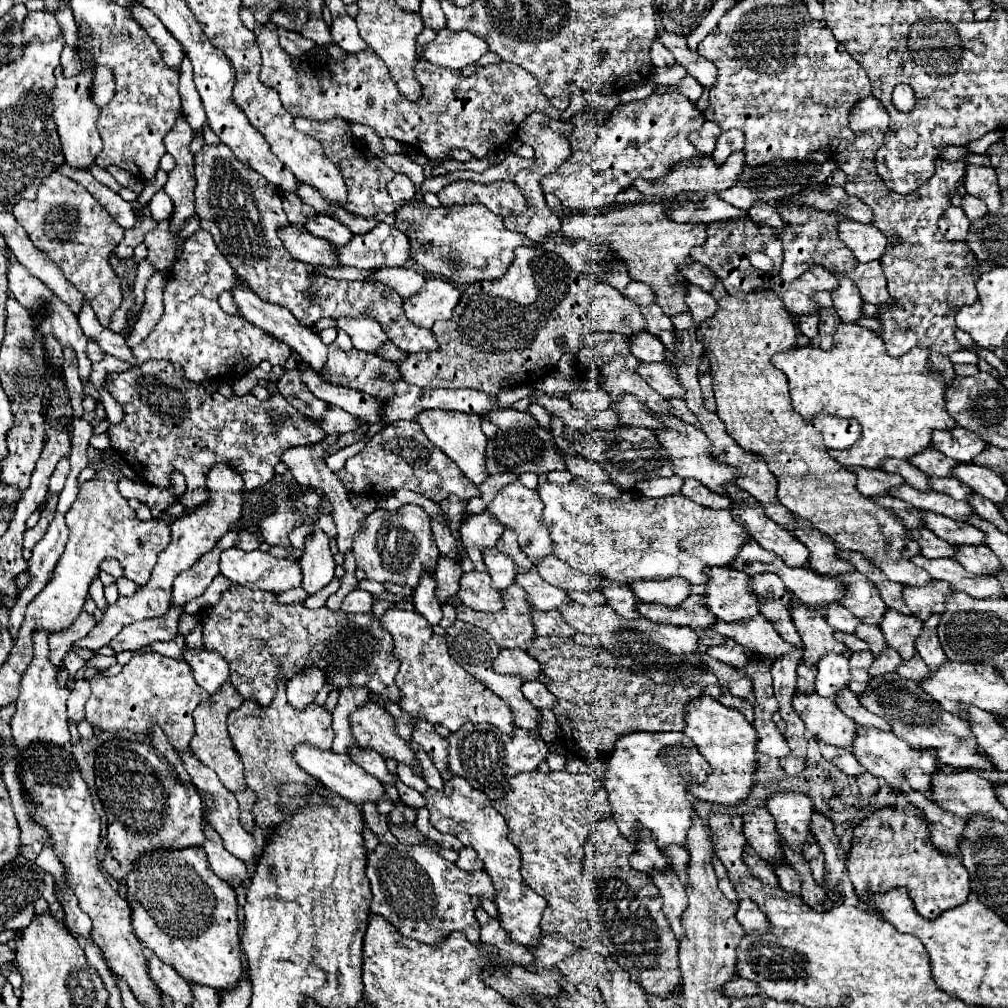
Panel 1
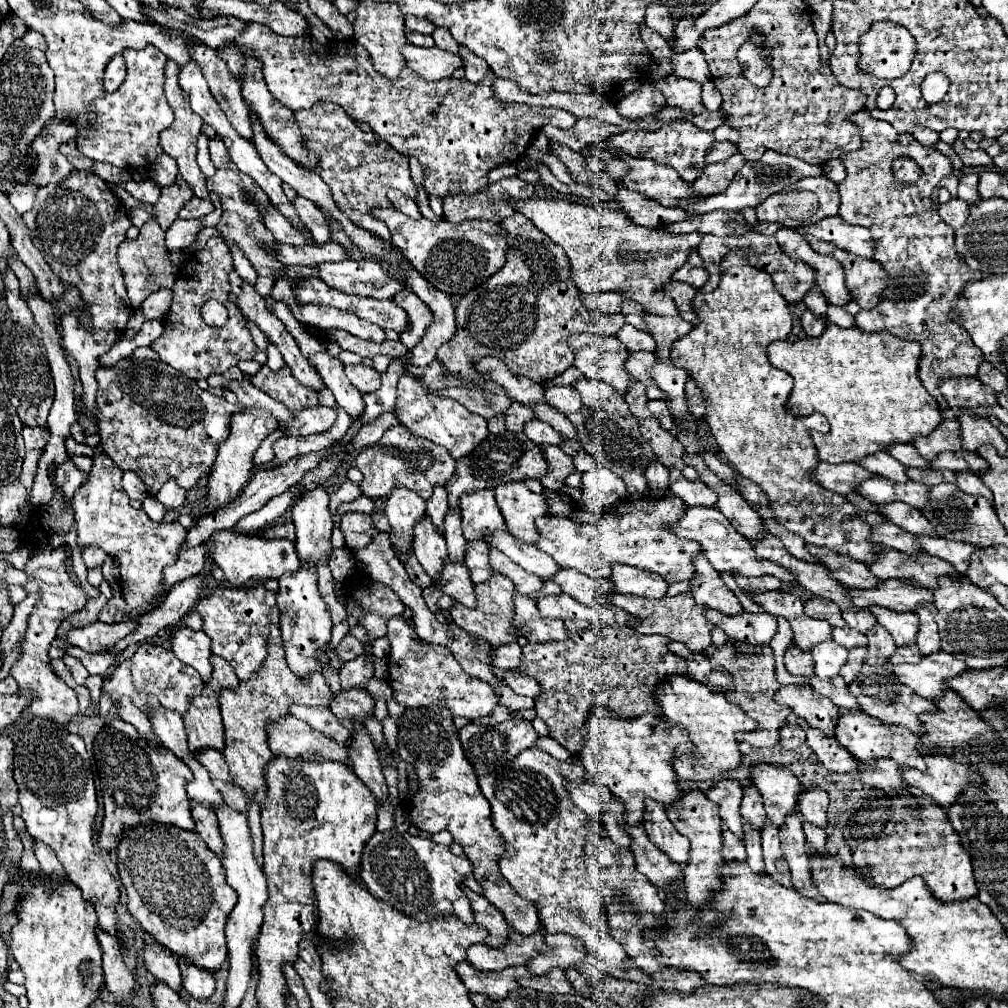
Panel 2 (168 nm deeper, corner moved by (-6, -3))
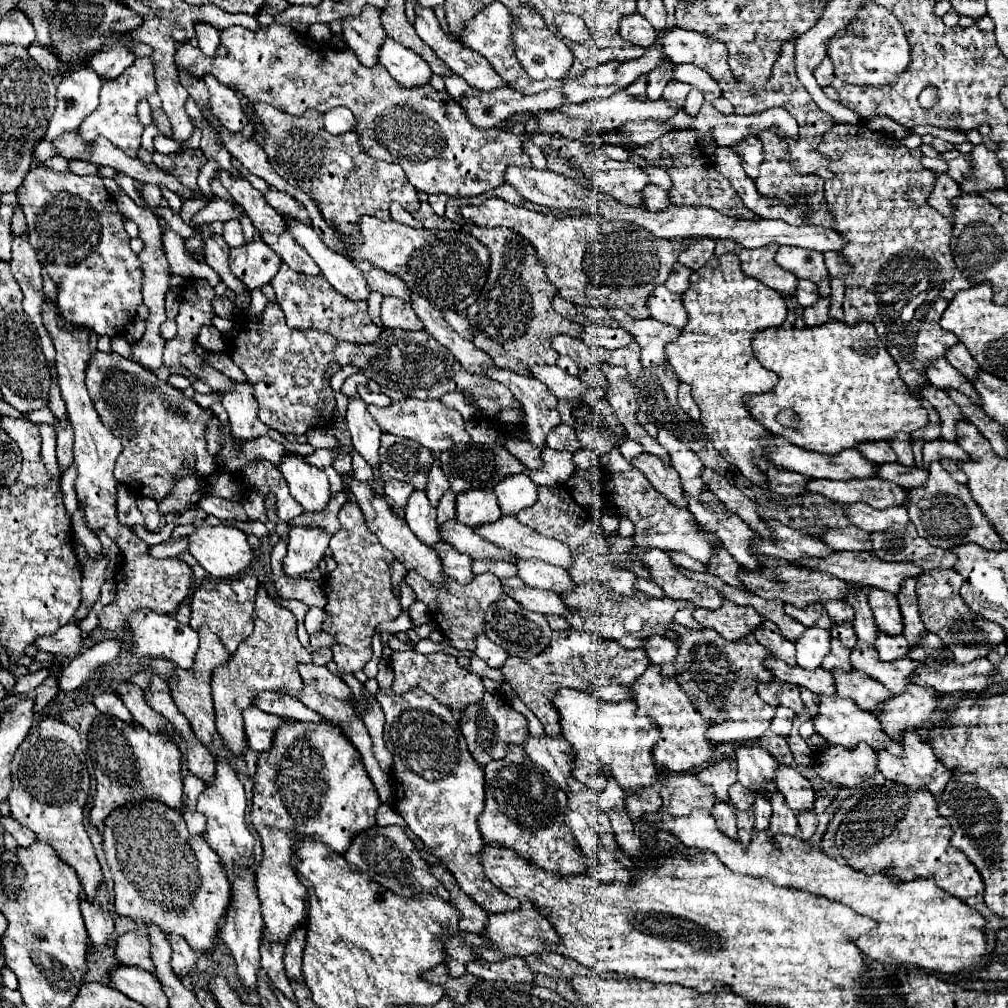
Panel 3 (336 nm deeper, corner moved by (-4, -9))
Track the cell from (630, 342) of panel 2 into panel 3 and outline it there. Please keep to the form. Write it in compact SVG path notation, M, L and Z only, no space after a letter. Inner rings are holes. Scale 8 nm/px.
M587 322L583 326L583 334L581 340L591 346L591 348L607 348L607 350L615 350L615 348L623 348L629 342L633 342L631 334L623 328L611 328L605 324L597 324L597 322Z

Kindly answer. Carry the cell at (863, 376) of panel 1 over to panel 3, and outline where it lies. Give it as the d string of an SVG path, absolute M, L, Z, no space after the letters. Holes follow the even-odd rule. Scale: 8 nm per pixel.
M827 320L825 324L811 328L767 328L753 336L753 354L763 368L775 372L779 380L771 392L745 398L745 406L749 406L753 418L769 432L787 438L799 448L837 454L845 448L855 448L863 440L887 440L897 432L911 434L927 424L927 410L909 394L907 384L899 378L897 364L879 340L875 328L865 320L859 320L855 326L841 320Z

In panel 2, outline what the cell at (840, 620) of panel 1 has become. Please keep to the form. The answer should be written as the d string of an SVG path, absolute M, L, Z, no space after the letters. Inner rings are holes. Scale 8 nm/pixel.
M811 598L805 602L805 614L811 618L827 620L831 626L845 628L847 622L843 620L843 614L835 602L829 602L825 598Z

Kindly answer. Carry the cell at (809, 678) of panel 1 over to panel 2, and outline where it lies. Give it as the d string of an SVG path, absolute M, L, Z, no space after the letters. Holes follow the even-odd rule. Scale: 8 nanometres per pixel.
M789 646L785 654L785 668L793 676L811 678L813 676L813 658L807 652L801 652L797 646Z

